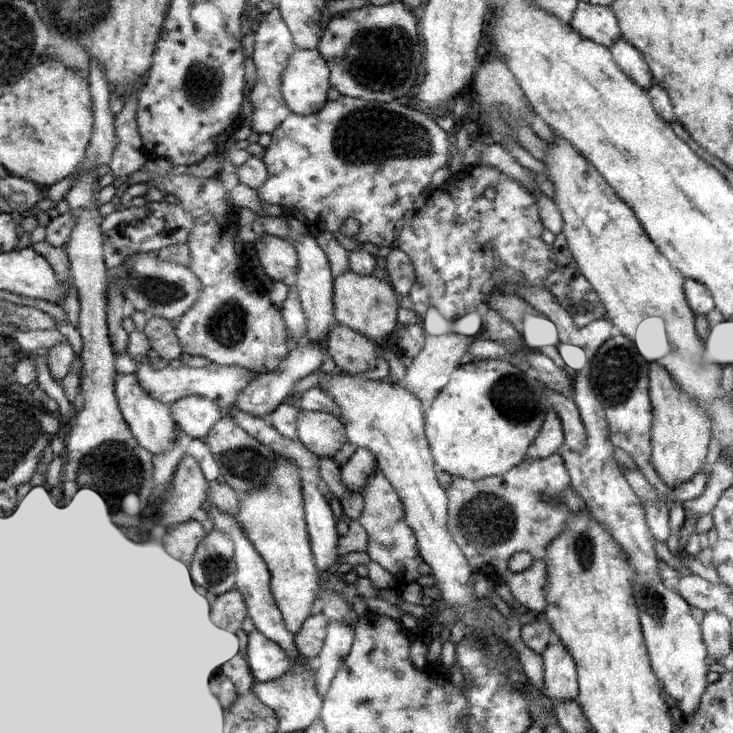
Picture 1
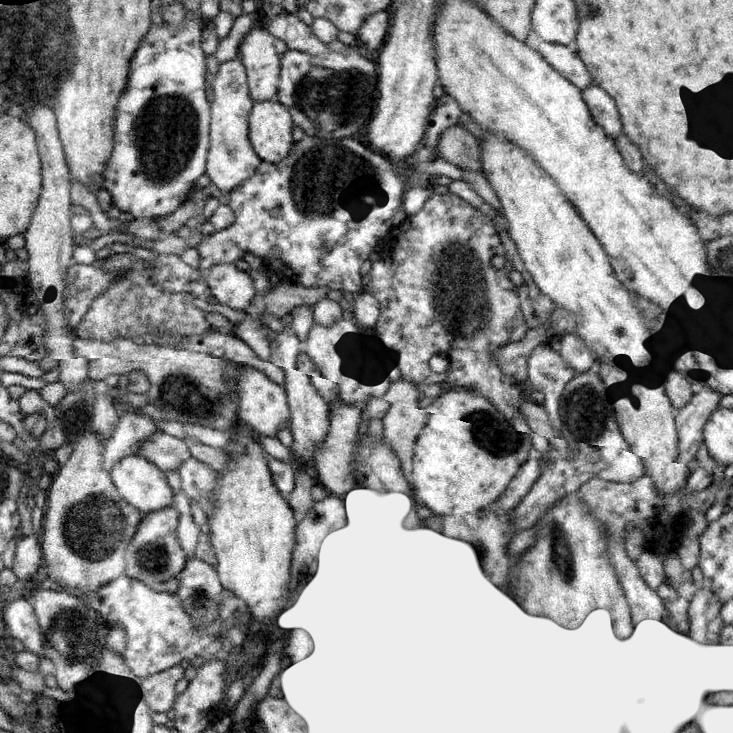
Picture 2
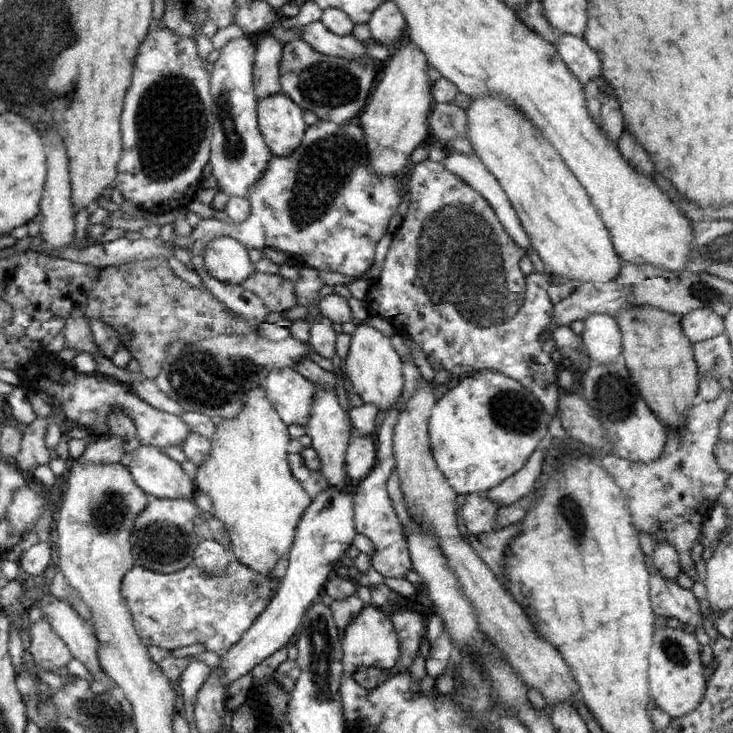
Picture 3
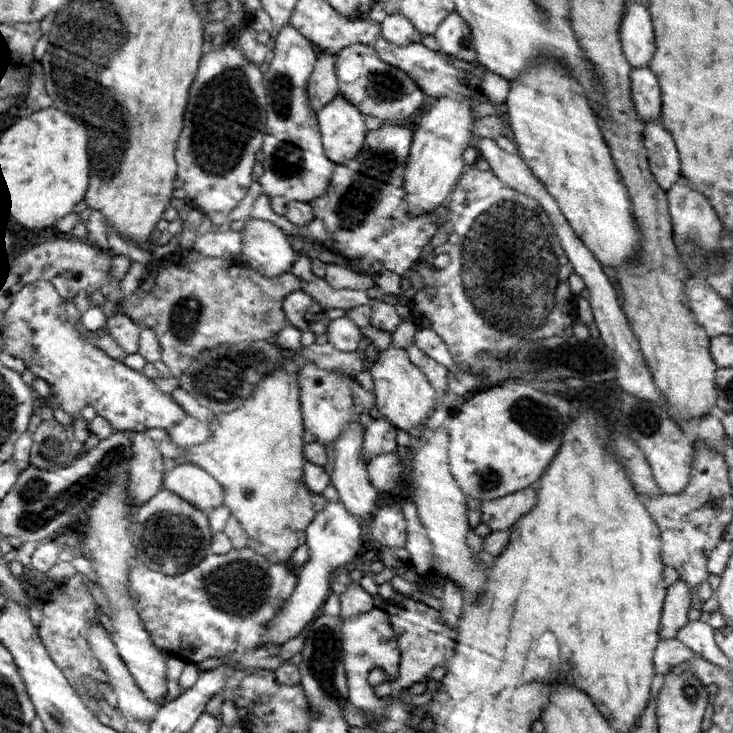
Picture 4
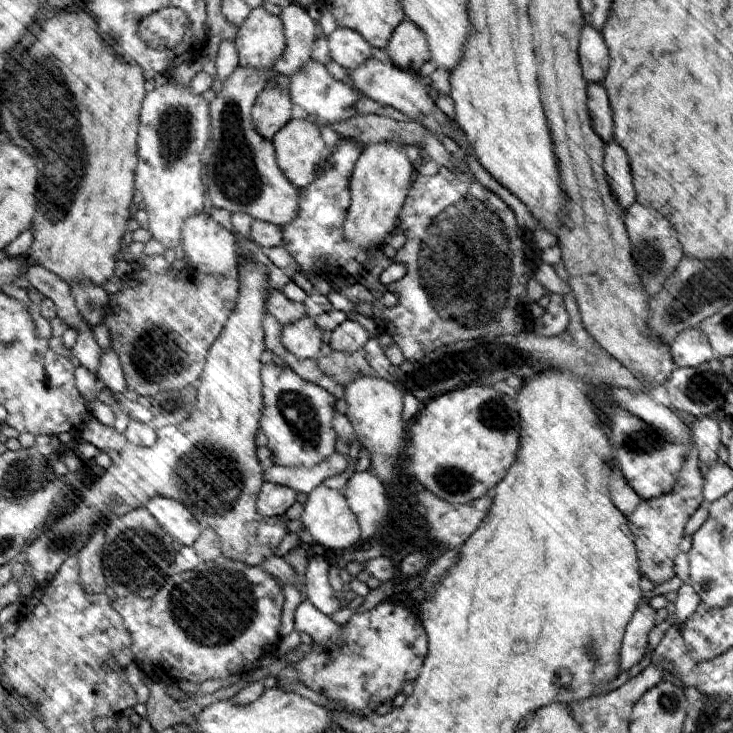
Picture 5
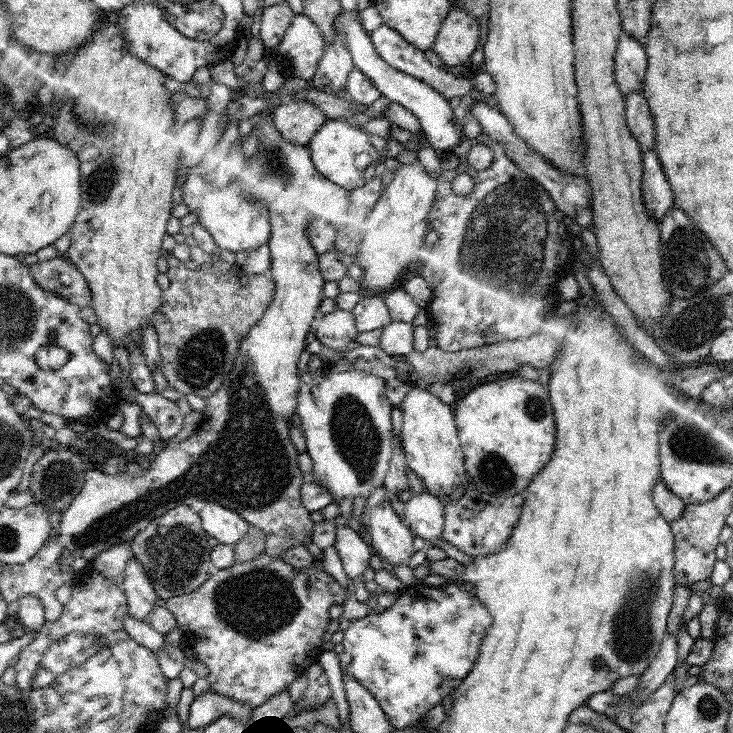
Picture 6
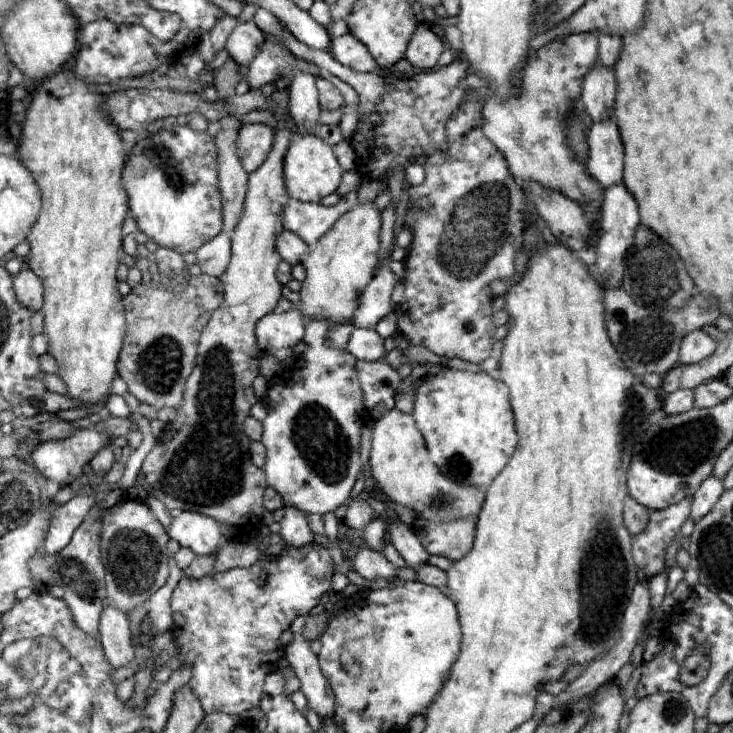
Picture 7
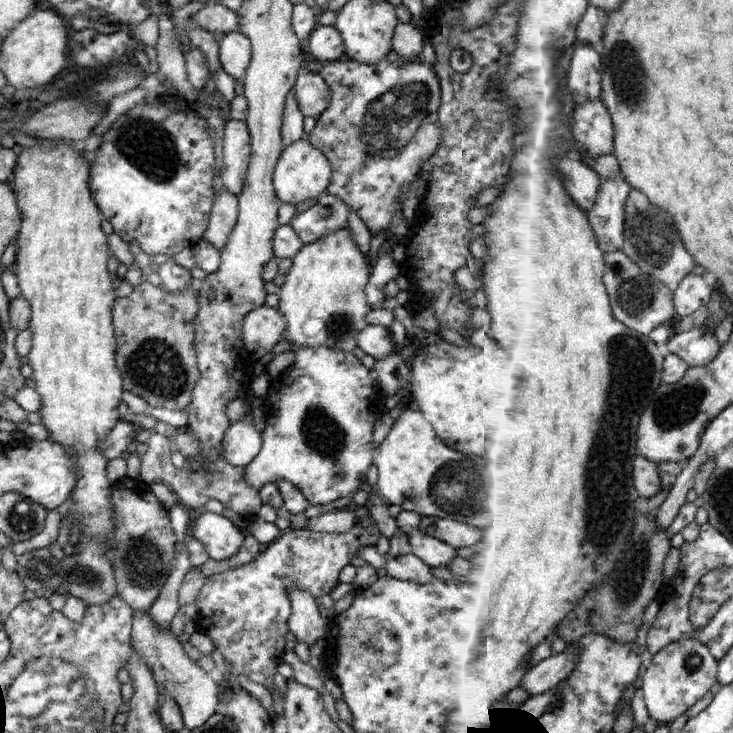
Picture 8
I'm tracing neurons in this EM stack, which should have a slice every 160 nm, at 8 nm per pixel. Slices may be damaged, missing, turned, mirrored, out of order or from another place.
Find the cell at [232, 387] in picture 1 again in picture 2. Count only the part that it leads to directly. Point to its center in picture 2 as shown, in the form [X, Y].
[132, 430]

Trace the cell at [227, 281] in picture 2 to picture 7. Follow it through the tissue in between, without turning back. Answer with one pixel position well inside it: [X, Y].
[173, 180]

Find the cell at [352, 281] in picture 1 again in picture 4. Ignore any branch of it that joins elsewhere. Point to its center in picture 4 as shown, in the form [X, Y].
[403, 394]

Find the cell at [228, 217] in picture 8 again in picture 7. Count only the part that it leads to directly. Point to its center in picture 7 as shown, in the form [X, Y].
[233, 178]

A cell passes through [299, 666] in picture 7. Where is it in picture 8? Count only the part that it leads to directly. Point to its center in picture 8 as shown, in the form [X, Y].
[307, 624]

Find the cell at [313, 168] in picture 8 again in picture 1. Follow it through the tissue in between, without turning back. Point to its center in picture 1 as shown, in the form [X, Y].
[306, 83]

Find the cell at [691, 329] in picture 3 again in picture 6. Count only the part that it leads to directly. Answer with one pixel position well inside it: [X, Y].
[732, 345]

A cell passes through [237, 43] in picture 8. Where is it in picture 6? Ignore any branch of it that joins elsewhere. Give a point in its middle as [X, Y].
[275, 20]

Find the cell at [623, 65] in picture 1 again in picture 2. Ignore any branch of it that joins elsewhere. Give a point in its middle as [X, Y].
[604, 110]

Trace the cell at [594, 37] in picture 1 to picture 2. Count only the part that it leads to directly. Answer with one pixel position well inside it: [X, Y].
[570, 65]

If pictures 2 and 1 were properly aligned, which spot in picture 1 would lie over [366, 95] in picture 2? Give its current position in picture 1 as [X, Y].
[409, 56]

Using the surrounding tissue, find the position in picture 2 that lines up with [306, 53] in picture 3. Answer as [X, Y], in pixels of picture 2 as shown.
[304, 67]

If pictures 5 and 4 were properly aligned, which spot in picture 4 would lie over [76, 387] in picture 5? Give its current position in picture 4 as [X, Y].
[116, 365]

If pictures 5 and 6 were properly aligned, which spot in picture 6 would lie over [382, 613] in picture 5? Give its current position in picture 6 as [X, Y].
[420, 611]

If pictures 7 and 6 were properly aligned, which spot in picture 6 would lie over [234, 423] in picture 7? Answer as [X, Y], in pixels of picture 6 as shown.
[274, 419]

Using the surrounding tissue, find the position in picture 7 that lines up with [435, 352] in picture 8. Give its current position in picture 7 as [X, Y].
[439, 365]

